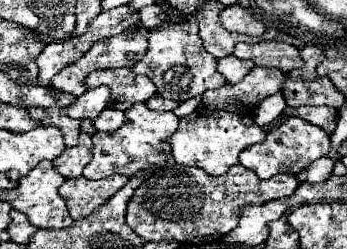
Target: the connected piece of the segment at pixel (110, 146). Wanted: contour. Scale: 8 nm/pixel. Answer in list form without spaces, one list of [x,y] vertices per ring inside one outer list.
[[[143,102],[133,104],[125,110],[125,122],[115,132],[97,132],[93,134],[93,160],[83,170],[83,176],[89,180],[101,180],[113,174],[133,176],[135,172],[147,166],[169,166],[171,164],[171,146],[169,136],[177,130],[177,116],[173,112],[153,112]]]

